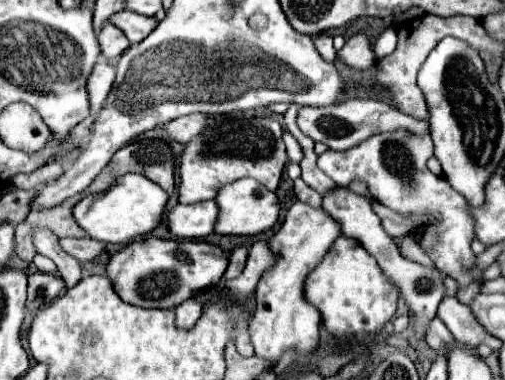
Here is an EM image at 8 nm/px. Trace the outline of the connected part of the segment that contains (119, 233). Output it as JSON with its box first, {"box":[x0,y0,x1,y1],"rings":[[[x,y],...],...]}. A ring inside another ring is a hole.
{"box":[72,174,168,244],"rings":[[[124,174],[116,178],[106,192],[90,196],[88,204],[86,204],[86,198],[80,200],[74,206],[72,216],[76,224],[90,238],[108,242],[108,244],[128,244],[136,238],[146,236],[160,224],[166,200],[168,200],[168,194],[158,184],[150,182],[140,174]]]}

